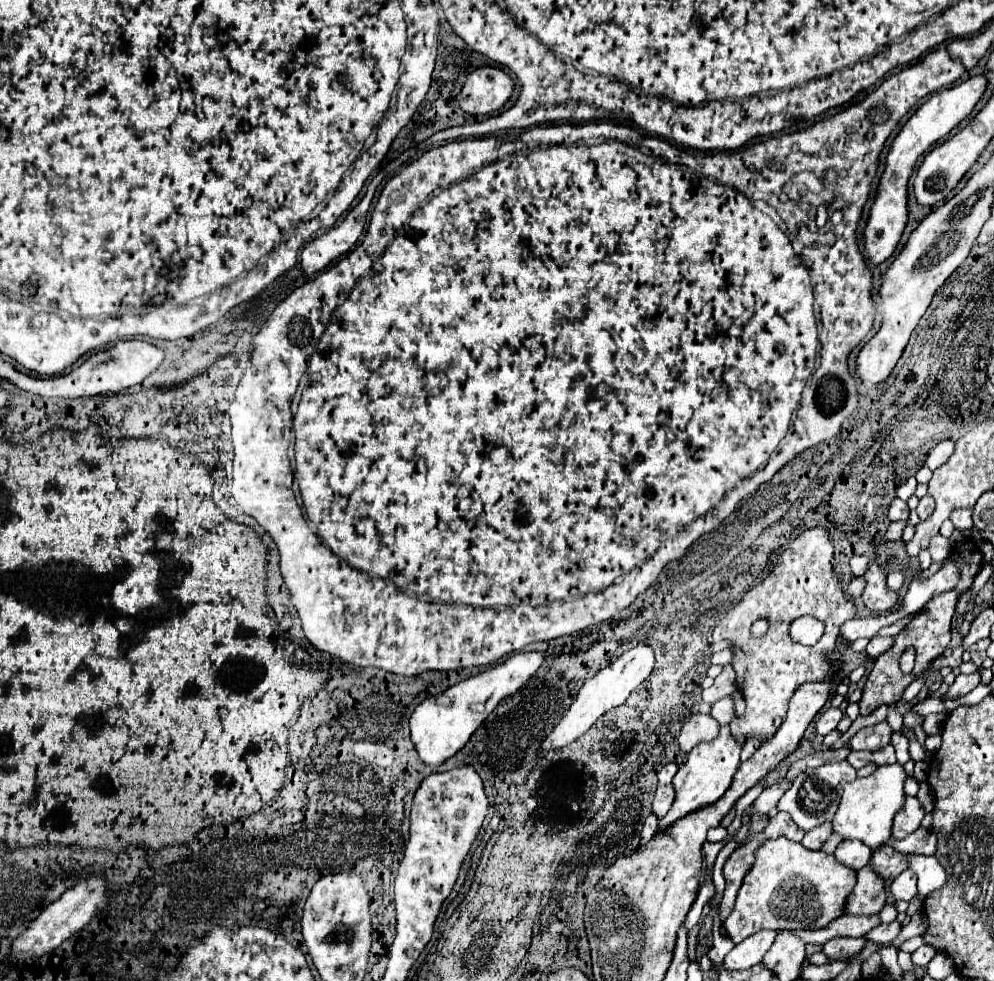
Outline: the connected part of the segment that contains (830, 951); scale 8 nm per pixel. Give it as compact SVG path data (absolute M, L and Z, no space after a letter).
M833 938L823 946L823 952L833 960L845 960L847 956L861 952L863 946L865 946L863 938Z

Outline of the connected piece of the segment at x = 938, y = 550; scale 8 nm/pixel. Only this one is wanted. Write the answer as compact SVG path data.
M937 534L937 536L931 540L931 544L929 544L929 552L931 552L931 556L933 556L935 562L941 562L941 560L945 560L945 558L949 556L951 544L949 544L947 538L943 538L941 534Z

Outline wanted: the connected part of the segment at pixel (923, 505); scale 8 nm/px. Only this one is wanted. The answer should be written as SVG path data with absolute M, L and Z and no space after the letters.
M926 495L920 499L919 504L916 508L916 512L920 520L925 520L933 513L934 508L935 508L934 499L931 496Z

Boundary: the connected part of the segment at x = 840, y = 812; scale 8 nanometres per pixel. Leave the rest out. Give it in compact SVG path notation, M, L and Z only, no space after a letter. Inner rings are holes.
M901 764L879 766L871 776L857 778L849 784L843 784L843 796L833 818L833 832L841 834L843 840L861 840L871 850L885 846L891 840L893 816L903 808L905 792L903 782L907 774Z

